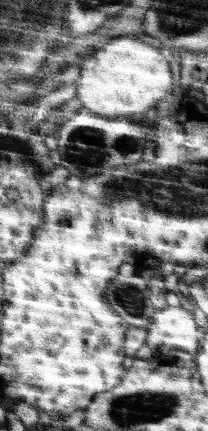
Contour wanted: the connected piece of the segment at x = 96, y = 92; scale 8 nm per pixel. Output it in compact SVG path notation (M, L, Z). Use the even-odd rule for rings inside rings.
M122 36L99 48L81 64L76 86L76 97L81 100L83 109L108 118L129 118L129 114L153 110L159 100L169 96L173 78L163 54L141 40Z

